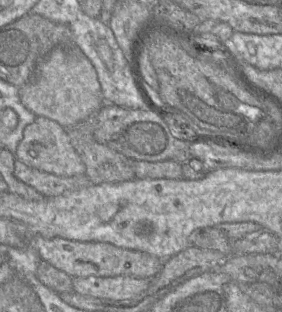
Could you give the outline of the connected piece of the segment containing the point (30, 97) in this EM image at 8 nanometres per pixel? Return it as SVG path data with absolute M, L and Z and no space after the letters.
M59 45L42 57L32 78L19 88L19 96L35 116L52 119L64 128L95 114L106 103L95 67L76 45Z

